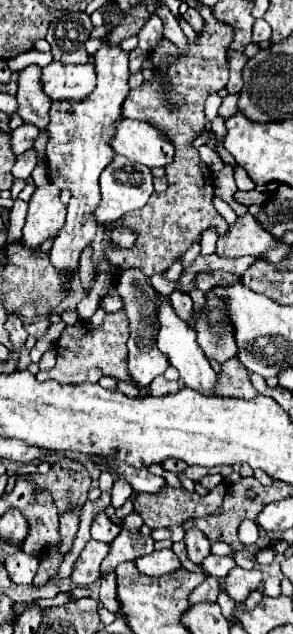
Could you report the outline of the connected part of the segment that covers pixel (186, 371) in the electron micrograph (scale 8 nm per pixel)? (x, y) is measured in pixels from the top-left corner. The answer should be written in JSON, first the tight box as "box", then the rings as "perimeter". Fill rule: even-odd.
{"box":[155,295,217,395],"perimeter":[[[157,295],[155,297],[155,307],[157,307],[157,323],[159,323],[159,331],[157,331],[157,349],[167,357],[169,365],[175,367],[181,375],[181,383],[189,385],[191,389],[203,393],[203,395],[211,395],[215,383],[217,383],[217,373],[211,369],[205,353],[201,353],[201,347],[195,341],[195,331],[177,317],[177,313],[173,311],[171,303],[167,297]]]}

